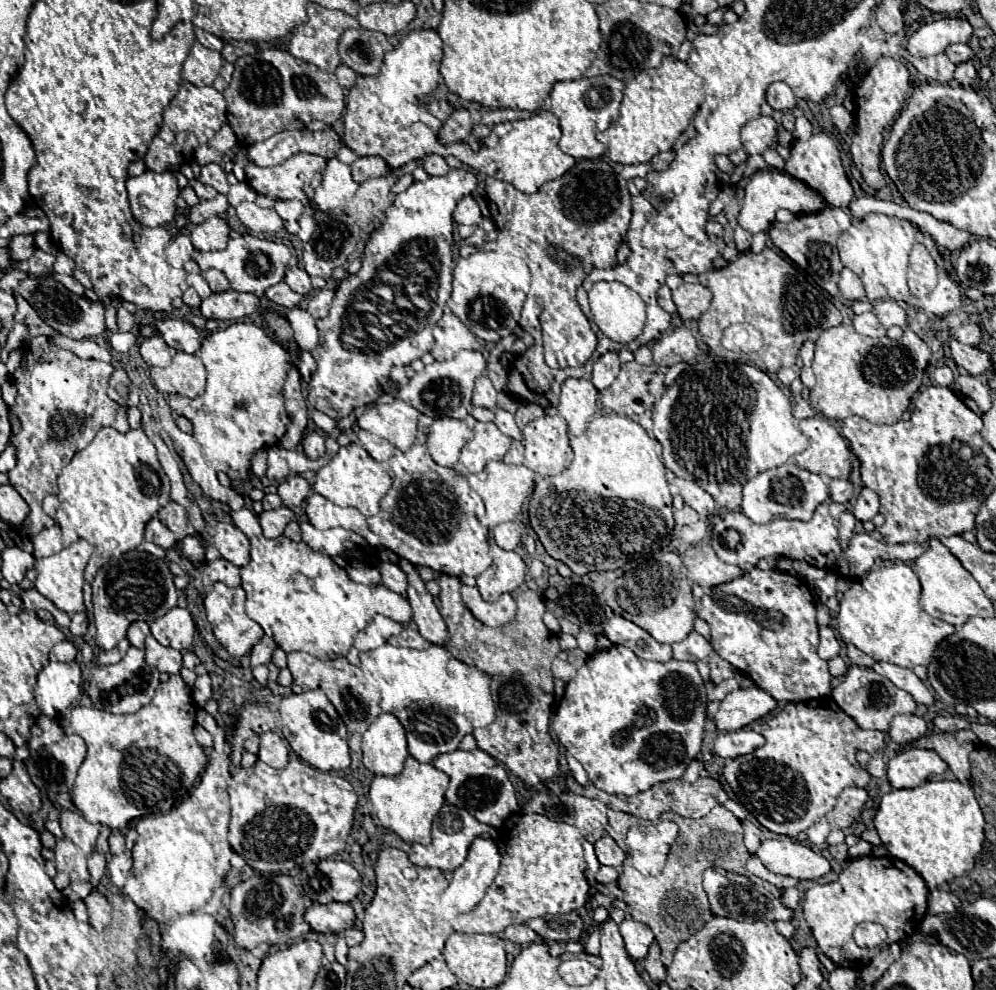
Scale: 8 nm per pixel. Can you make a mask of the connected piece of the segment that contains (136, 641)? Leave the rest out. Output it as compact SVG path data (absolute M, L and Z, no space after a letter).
M134 621L134 623L130 625L130 629L128 629L128 635L126 635L126 637L128 637L130 645L134 645L134 647L138 647L138 649L144 649L146 633L150 633L150 629L148 629L146 621Z

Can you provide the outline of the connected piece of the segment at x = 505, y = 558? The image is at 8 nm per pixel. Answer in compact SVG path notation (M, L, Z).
M490 543L492 565L476 577L476 587L484 601L492 603L502 593L512 593L522 585L526 577L526 563L514 551L504 551L498 545Z

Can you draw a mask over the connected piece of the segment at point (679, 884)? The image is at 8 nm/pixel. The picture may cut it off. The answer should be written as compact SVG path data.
M716 805L702 819L684 819L674 813L670 819L678 825L680 837L674 845L670 845L662 873L646 877L640 875L632 865L624 865L618 879L618 887L624 893L622 899L628 905L628 913L632 919L642 921L652 929L662 949L662 963L666 967L672 963L676 947L690 939L698 929L702 929L706 921L712 919L708 897L702 889L702 873L710 865L722 865L724 869L730 869L730 861L736 861L736 871L740 871L744 861L750 859L750 853L742 843L742 823L724 805Z

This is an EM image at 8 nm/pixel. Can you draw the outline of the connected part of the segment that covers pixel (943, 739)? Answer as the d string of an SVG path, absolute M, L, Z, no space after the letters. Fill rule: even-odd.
M962 729L956 733L936 733L936 735L926 735L916 739L910 745L904 745L902 749L932 749L936 751L950 767L950 771L956 775L956 779L964 785L972 783L970 777L970 763L968 763L968 755L970 751L976 747L978 737L972 729Z

